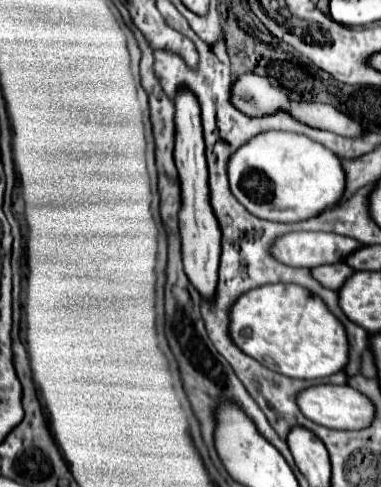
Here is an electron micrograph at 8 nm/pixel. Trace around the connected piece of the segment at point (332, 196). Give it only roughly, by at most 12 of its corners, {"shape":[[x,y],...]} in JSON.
{"shape":[[266,131],[228,161],[256,217],[296,223],[344,193],[336,153]]}

